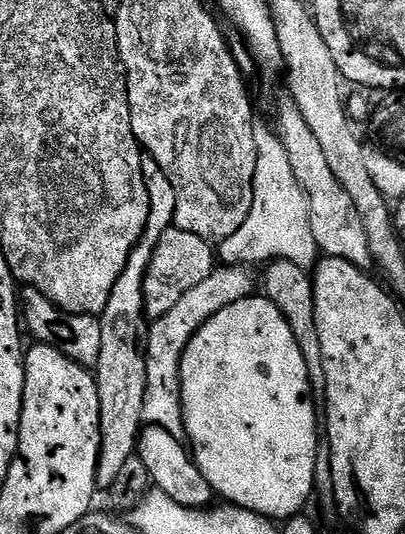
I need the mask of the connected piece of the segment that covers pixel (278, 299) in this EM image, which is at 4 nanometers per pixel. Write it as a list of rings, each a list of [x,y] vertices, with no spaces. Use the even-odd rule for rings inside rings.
[[[286,259],[272,260],[265,268],[263,285],[264,296],[276,305],[283,313],[284,319],[291,326],[291,333],[299,344],[300,352],[304,356],[308,369],[310,391],[316,400],[324,400],[326,391],[326,374],[323,372],[322,350],[319,344],[319,333],[315,326],[313,282],[308,270],[295,265]],[[266,270],[266,271],[265,271]]]

